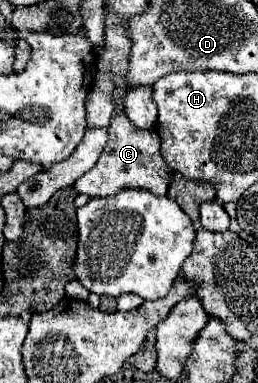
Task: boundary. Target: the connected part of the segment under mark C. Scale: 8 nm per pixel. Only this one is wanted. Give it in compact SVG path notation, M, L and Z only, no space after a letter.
M120 110L112 124L108 126L108 144L98 158L96 166L80 176L72 188L76 194L86 194L90 198L106 198L122 188L144 188L156 196L164 196L168 192L168 184L172 180L172 170L164 164L160 154L160 138L152 130L136 128L126 114Z

